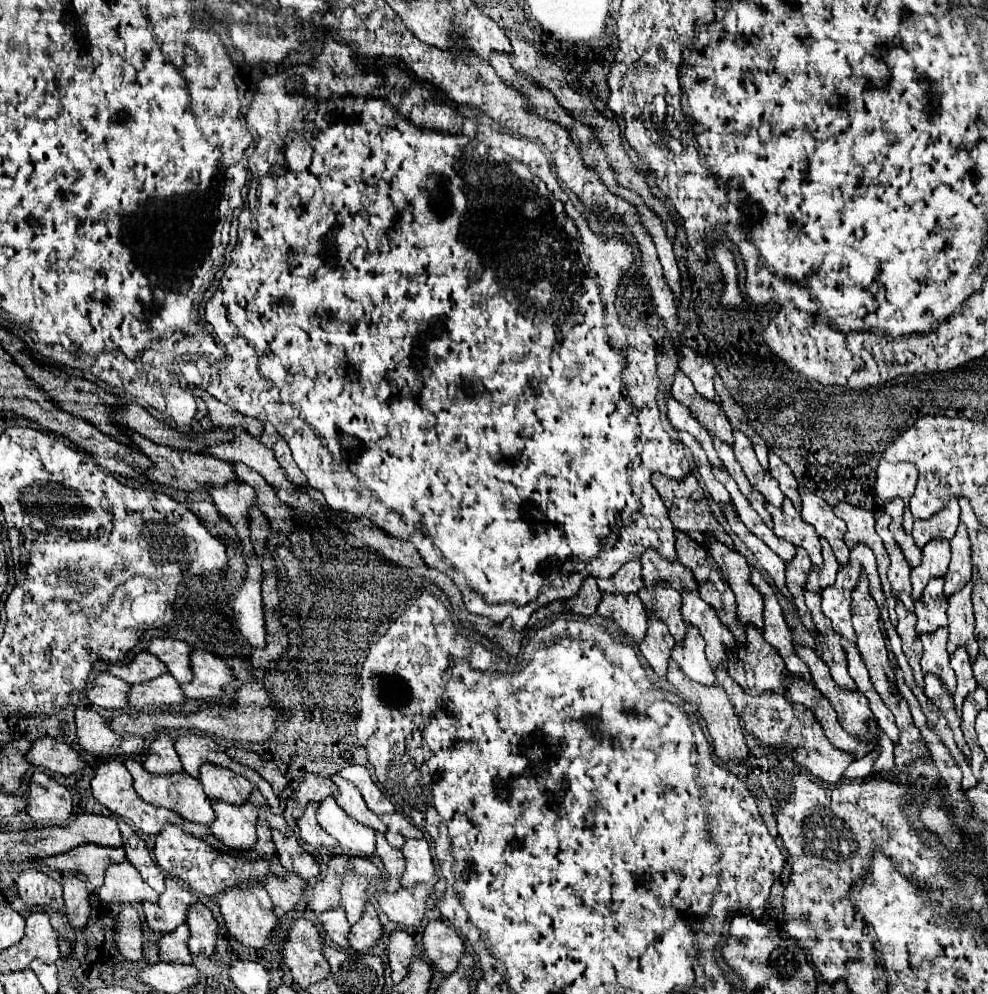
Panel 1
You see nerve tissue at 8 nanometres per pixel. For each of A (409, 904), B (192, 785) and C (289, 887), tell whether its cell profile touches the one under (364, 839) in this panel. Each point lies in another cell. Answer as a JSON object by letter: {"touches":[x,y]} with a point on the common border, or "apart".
{"A":"apart","B":"apart","C":"apart"}

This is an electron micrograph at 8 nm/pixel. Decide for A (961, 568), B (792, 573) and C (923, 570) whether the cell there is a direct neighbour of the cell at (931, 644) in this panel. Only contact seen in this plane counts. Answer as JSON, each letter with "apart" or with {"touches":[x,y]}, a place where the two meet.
{"A":"apart","B":"apart","C":"apart"}

